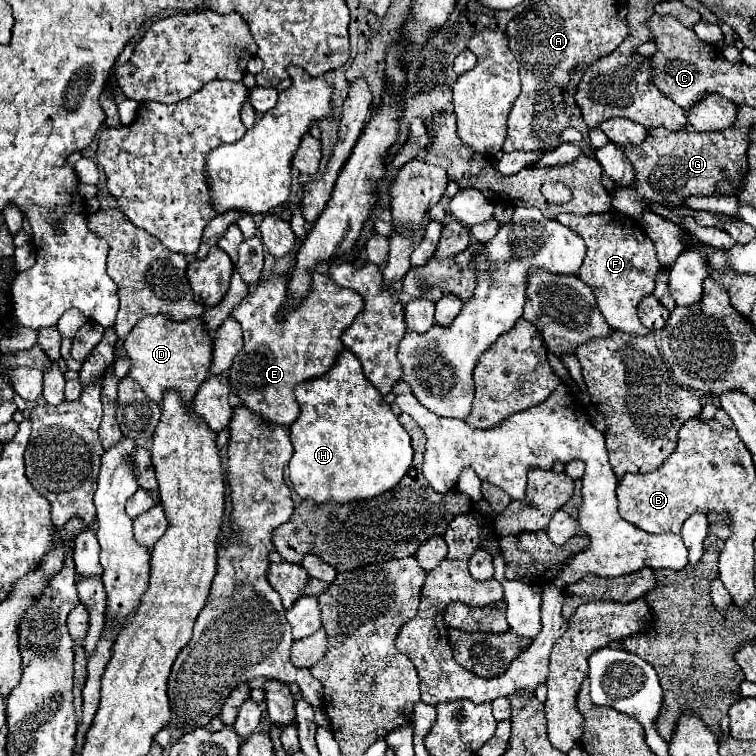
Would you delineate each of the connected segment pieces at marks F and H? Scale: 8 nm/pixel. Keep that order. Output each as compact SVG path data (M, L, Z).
M606 211L602 215L558 215L556 217L562 225L576 231L588 251L586 259L580 267L578 277L592 287L596 295L596 303L600 313L604 315L606 323L612 329L620 329L632 335L646 335L650 329L646 329L638 319L638 303L642 297L652 294L654 279L660 269L660 263L656 259L656 249L652 239L646 235L646 231L638 225L638 221L618 213L618 211Z
M344 349L334 367L322 377L314 381L304 381L294 387L296 401L300 405L298 419L290 425L290 441L294 445L294 455L288 463L288 475L294 485L294 491L302 499L314 499L316 503L326 501L358 501L358 499L372 499L382 491L392 489L412 465L412 445L410 435L400 425L398 417L392 413L390 405L384 401L378 389L366 379L362 371L362 363L358 357Z

